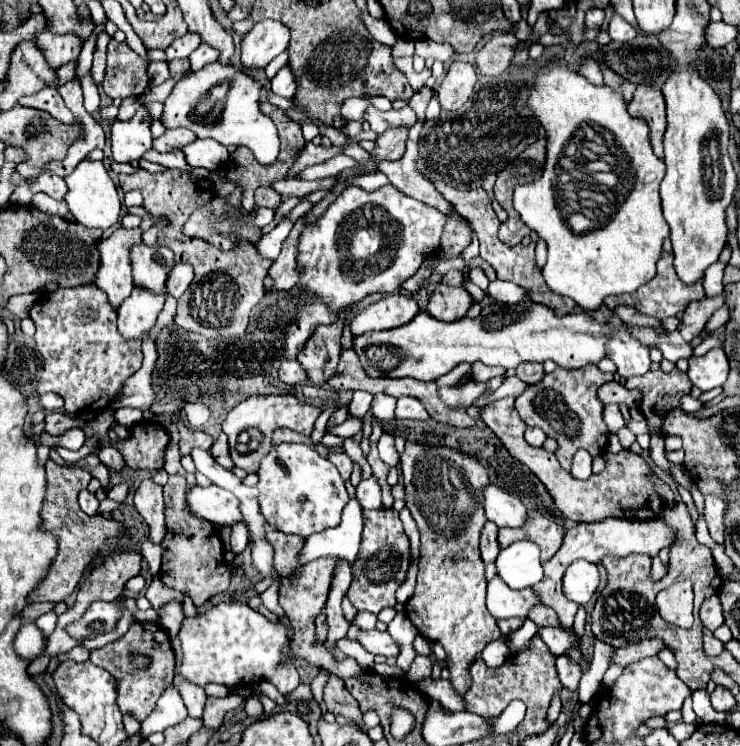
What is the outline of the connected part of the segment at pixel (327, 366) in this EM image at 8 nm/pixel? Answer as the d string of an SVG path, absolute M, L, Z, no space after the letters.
M346 309L339 312L338 320L330 326L318 326L312 338L306 342L304 350L298 354L298 362L308 374L314 386L324 386L338 368L340 360L340 336L346 320Z

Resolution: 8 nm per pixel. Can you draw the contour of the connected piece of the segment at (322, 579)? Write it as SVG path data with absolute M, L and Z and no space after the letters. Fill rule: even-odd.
M318 558L314 562L304 564L296 574L292 574L290 578L282 578L280 580L280 606L284 608L286 616L290 618L290 626L292 626L292 654L296 660L306 660L310 664L316 664L320 668L326 668L331 673L342 679L364 676L364 670L356 664L354 658L348 657L338 664L334 660L334 656L316 642L316 632L314 632L314 620L316 616L324 610L326 604L326 594L328 594L328 586L332 580L332 566L338 562L338 558Z

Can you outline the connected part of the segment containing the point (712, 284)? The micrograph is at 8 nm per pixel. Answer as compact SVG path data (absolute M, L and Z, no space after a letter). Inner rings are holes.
M714 262L706 274L704 274L704 288L706 288L706 296L714 298L716 294L722 292L722 272L724 272L724 264L722 262Z

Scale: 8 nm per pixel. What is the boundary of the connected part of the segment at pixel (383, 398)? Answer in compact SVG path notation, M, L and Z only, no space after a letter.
M374 394L370 410L380 420L392 420L394 418L394 406L396 406L396 398L392 398L388 394Z

